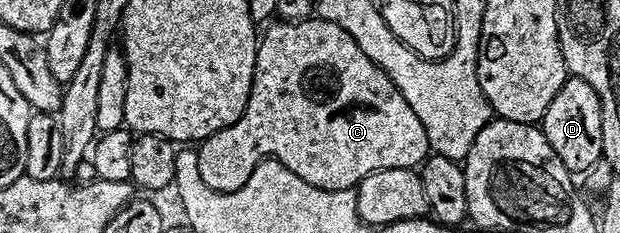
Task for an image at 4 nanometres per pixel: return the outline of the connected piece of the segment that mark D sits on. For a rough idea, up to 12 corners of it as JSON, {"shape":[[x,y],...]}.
{"shape":[[565,79],[542,130],[570,172],[604,158],[600,98]]}

